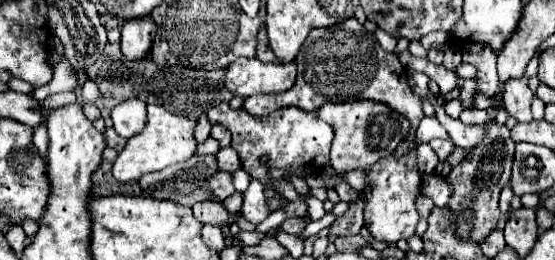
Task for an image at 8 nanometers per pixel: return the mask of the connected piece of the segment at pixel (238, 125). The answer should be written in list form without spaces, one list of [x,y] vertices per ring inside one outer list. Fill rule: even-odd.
[[[222,102],[208,110],[208,120],[212,124],[220,122],[228,126],[228,130],[232,132],[232,148],[238,152],[244,170],[248,170],[252,178],[260,180],[266,186],[266,194],[272,200],[272,208],[278,206],[278,200],[282,196],[270,184],[268,172],[274,178],[282,178],[284,172],[306,176],[306,174],[318,172],[318,170],[308,170],[308,168],[320,168],[328,162],[328,152],[330,152],[334,130],[330,124],[320,120],[316,112],[304,112],[300,108],[288,106],[288,108],[280,108],[278,112],[272,112],[266,118],[258,118],[258,116],[252,116],[250,112],[244,112],[244,108],[232,110],[228,102]],[[262,156],[268,156],[268,164],[260,164]]]

